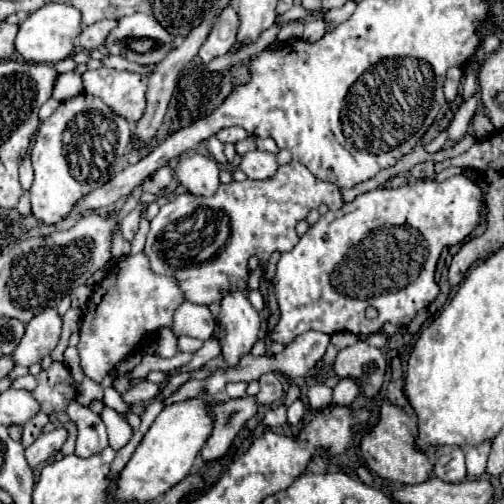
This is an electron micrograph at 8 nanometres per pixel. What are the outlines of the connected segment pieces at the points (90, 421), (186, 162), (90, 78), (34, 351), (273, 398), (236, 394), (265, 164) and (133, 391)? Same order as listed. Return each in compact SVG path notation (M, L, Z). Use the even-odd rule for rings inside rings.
M72 400L64 412L52 412L48 414L50 422L54 424L64 424L64 422L74 422L78 428L78 438L76 438L76 456L88 458L92 454L98 454L108 446L108 436L106 436L106 426L100 416L96 416L92 410L86 406L78 404Z
M198 152L182 154L174 164L174 174L180 184L196 196L208 196L218 190L218 172L218 164L210 156L202 156Z
M86 70L82 74L84 90L92 96L102 98L116 114L136 122L144 112L144 94L148 80L142 74L128 72L128 70Z
M54 308L36 314L26 324L26 332L10 356L14 366L30 366L34 362L40 362L56 348L60 332L62 332L62 318Z
M270 372L266 376L258 378L260 382L260 392L256 394L256 402L262 406L270 406L282 398L282 384L276 378L276 372Z
M231 382L226 385L225 391L231 398L243 398L247 396L247 386L246 382Z
M254 150L240 158L240 170L246 172L248 178L256 178L256 180L270 178L276 172L276 166L278 166L276 156L270 152Z
M136 380L136 382L132 384L132 388L126 390L126 394L122 394L122 400L124 400L128 406L132 406L132 404L136 404L136 402L146 402L146 400L156 398L158 390L160 390L160 386L148 382L148 380Z

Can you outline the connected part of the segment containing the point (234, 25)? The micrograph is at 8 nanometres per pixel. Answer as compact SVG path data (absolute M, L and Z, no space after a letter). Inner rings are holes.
M226 6L214 20L214 26L206 38L206 42L200 48L200 58L204 62L210 62L222 54L226 54L234 42L236 42L236 34L238 34L238 12L234 6Z

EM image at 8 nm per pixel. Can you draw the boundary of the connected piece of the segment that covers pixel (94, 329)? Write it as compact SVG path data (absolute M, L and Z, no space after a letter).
M144 252L118 260L114 264L112 272L94 288L94 292L88 300L84 318L82 318L78 352L80 352L80 366L82 366L84 374L88 378L92 378L94 382L102 382L102 378L114 368L116 362L120 362L124 356L128 356L132 352L142 350L148 334L156 334L162 326L170 328L172 314L182 302L184 302L184 296L180 294L180 286L176 286L176 282L172 282L172 278L152 274L152 270L148 266L148 258Z

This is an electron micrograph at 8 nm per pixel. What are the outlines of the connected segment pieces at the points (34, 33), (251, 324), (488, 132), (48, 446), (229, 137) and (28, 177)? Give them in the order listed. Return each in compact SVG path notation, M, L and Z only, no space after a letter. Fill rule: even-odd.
M50 2L32 12L24 22L18 26L18 34L14 40L16 52L26 62L44 62L54 64L58 60L64 60L74 50L74 42L82 30L80 24L80 12L74 6L68 6L64 2Z
M230 290L222 296L218 328L222 356L228 366L236 366L244 354L250 354L260 332L260 314L242 290Z
M478 112L474 118L472 118L472 128L474 128L474 136L476 138L488 138L496 132L496 128L492 126L492 122L488 120L488 116L484 116L482 112Z
M58 426L56 430L48 432L48 434L40 434L38 440L24 450L24 456L26 456L28 464L30 464L30 468L38 466L48 456L52 456L54 452L58 452L62 448L62 444L66 442L66 438L68 438L68 432L66 432L64 426Z
M232 126L232 128L224 128L224 130L220 130L218 134L216 134L216 138L220 140L220 142L238 142L238 140L244 140L248 134L246 134L246 130L240 130L240 128L236 128L236 126Z
M24 158L20 164L20 182L22 182L24 190L28 190L32 186L32 164L28 158Z

